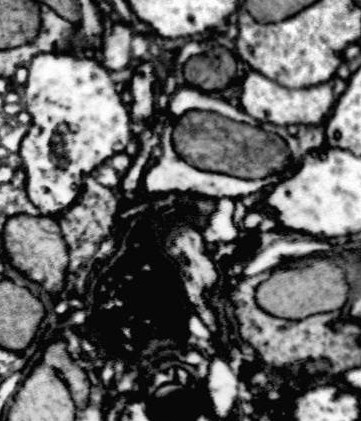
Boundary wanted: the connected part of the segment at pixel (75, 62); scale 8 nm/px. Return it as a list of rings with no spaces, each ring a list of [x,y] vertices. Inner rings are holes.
[[[40,53],[32,59],[28,69],[30,97],[28,81],[24,97],[32,125],[18,153],[24,159],[28,199],[36,205],[40,215],[54,217],[78,199],[86,175],[126,149],[132,139],[130,113],[116,93],[108,71],[92,59],[74,59],[70,53]],[[56,137],[60,137],[64,145],[64,163],[60,163],[54,151]]]

